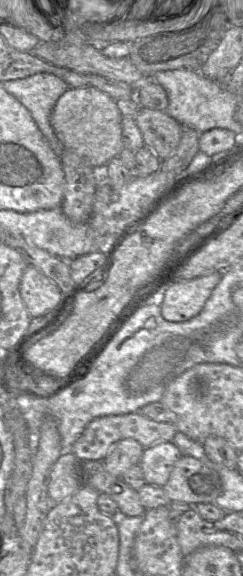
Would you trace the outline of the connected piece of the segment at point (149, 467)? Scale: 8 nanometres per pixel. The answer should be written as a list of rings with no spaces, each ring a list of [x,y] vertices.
[[[161,442],[145,448],[139,465],[146,484],[163,487],[181,457],[180,450],[173,442]]]

